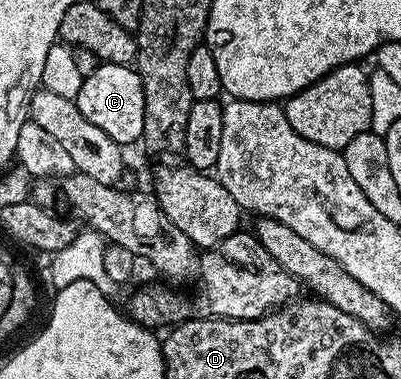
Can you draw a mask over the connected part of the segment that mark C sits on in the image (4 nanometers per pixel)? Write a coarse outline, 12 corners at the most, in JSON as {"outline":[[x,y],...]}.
{"outline":[[101,62],[76,99],[86,122],[129,146],[144,134],[135,67]]}

